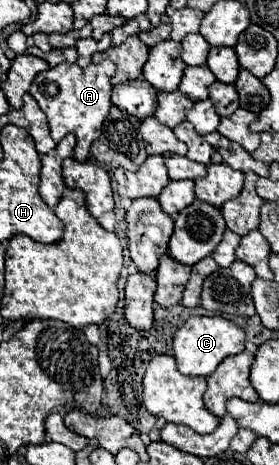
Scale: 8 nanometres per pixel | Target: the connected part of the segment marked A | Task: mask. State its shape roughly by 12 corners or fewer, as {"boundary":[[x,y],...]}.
{"boundary":[[61,63],[29,93],[53,141],[85,161],[109,117],[115,65]]}

